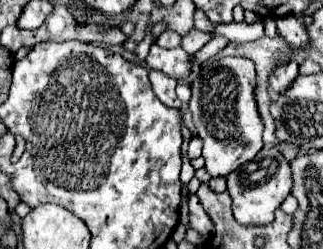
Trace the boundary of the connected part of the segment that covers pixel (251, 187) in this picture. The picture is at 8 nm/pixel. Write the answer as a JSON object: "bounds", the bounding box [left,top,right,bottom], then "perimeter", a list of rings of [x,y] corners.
{"bounds":[226,147,290,225],"perimeter":[[[276,147],[260,149],[258,157],[254,161],[248,161],[246,165],[240,165],[234,173],[226,177],[228,181],[228,193],[232,197],[232,211],[240,225],[266,225],[274,219],[274,211],[280,207],[280,203],[290,193],[290,165],[284,159],[284,155]]]}

